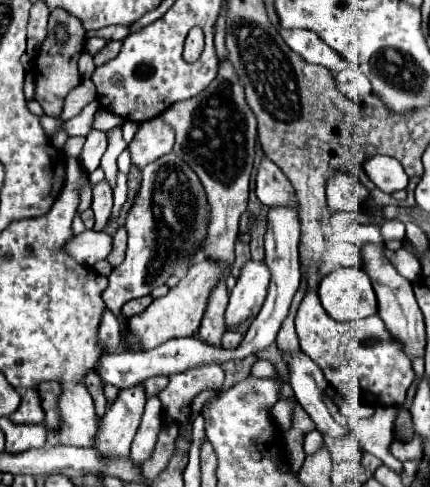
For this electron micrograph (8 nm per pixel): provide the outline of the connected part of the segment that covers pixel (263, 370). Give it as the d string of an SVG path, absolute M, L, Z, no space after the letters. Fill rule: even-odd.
M259 358L253 365L251 374L258 378L273 379L275 377L275 369L271 363Z

